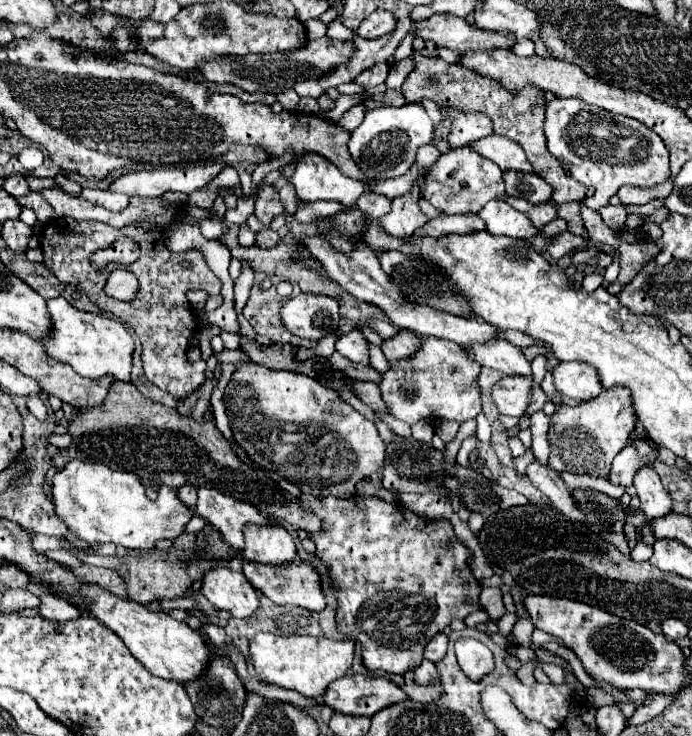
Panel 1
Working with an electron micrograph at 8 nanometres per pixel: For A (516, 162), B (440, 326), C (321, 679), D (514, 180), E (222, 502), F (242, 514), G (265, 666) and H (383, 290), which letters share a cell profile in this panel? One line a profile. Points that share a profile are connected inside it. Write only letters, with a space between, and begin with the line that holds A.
A
B H
C G
D
E F

